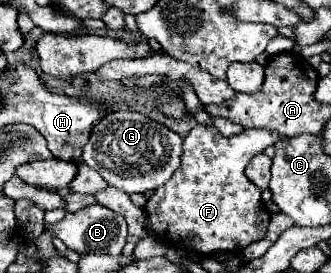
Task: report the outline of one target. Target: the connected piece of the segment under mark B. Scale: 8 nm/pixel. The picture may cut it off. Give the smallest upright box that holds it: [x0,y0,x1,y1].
[50,205,128,257]

